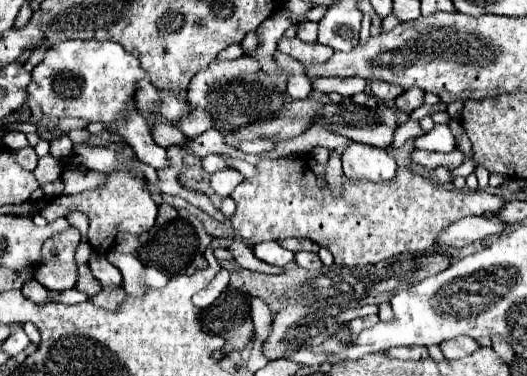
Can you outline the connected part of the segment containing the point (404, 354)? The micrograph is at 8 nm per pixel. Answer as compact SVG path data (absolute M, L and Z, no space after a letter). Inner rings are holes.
M401 346L401 348L391 348L389 356L403 360L425 360L429 358L429 352L427 346Z

